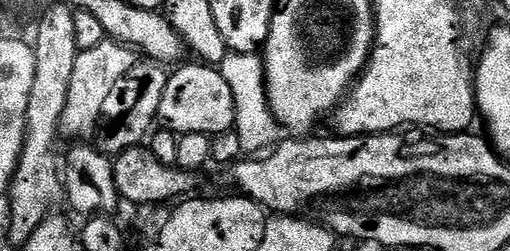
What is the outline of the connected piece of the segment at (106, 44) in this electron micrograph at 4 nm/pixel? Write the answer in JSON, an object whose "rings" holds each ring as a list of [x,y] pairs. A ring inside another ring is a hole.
{"rings":[[[106,39],[98,43],[98,47],[90,47],[90,51],[76,54],[74,75],[70,75],[70,95],[66,95],[66,107],[60,117],[60,129],[72,139],[80,139],[91,125],[96,125],[104,117],[104,104],[110,99],[110,91],[120,89],[122,82],[131,74],[138,64],[137,58],[128,57],[129,46],[118,41]]]}

